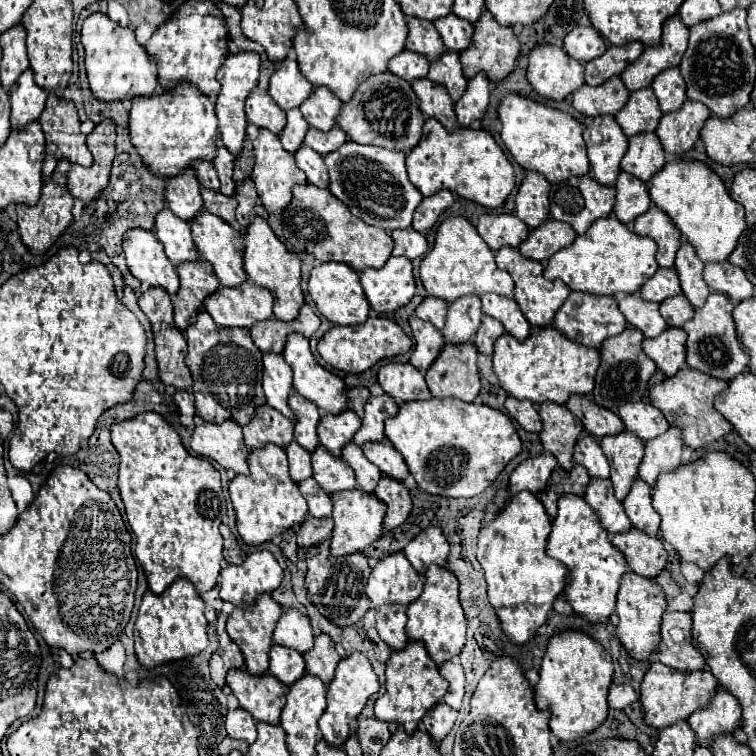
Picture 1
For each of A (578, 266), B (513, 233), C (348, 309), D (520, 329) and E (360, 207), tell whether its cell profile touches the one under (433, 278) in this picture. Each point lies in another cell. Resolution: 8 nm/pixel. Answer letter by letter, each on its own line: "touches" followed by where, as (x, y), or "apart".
A: apart
B: touches (484, 239)
C: apart
D: touches (497, 293)
E: apart

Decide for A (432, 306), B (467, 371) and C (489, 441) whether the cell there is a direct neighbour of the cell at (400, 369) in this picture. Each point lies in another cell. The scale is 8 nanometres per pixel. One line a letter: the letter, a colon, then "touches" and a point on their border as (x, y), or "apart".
A: apart
B: touches (427, 386)
C: touches (416, 400)

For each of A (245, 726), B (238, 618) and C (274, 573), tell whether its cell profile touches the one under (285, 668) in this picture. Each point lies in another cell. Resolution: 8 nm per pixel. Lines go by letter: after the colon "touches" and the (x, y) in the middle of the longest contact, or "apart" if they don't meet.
A: apart
B: touches (268, 657)
C: apart

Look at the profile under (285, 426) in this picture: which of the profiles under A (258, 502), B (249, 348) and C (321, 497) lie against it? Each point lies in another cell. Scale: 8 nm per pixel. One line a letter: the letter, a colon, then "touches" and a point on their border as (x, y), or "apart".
A: touches (266, 443)
B: touches (252, 413)
C: apart

